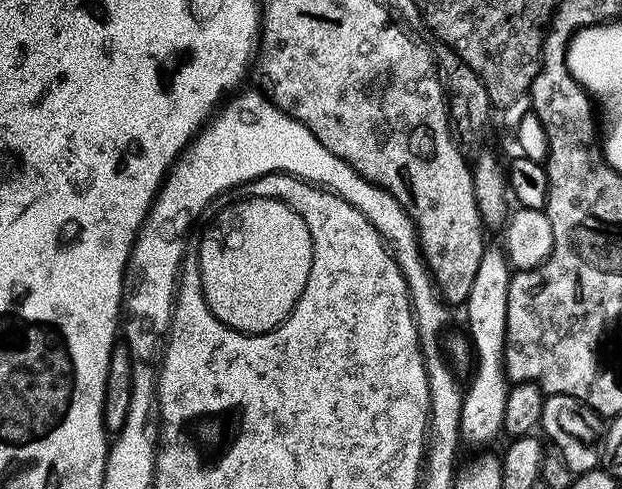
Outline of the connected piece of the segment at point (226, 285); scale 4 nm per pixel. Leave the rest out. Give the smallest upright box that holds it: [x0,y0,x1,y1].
[194,197,312,335]

